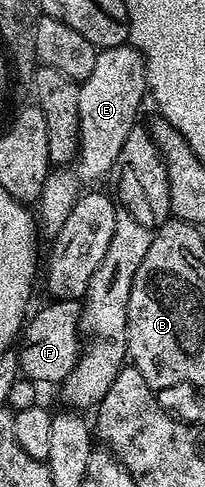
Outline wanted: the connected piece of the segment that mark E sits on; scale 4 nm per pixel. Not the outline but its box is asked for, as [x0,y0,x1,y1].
[39,43,147,238]

